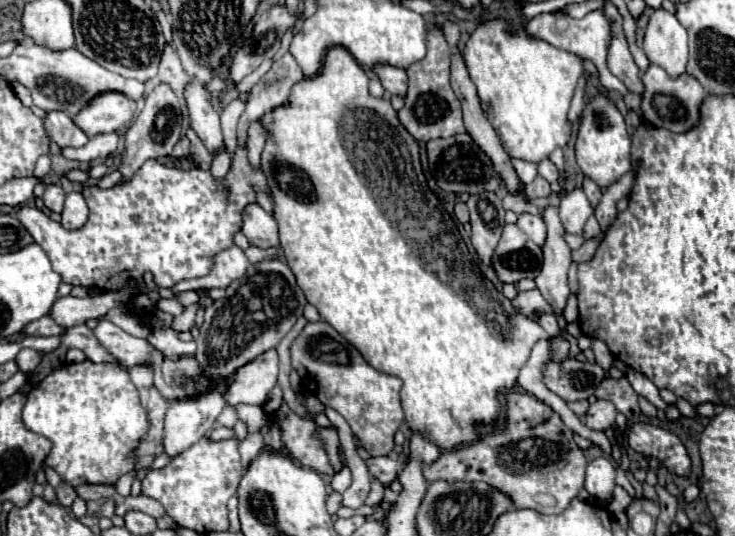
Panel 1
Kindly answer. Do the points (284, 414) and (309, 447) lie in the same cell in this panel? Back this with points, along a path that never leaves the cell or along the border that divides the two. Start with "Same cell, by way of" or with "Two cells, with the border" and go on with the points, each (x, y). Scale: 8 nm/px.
Same cell, by way of (289, 439)

